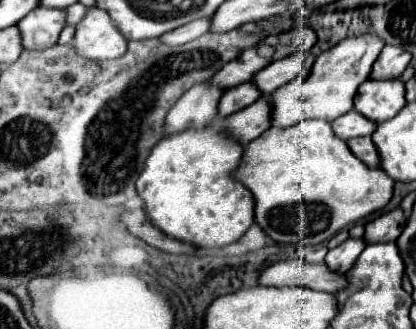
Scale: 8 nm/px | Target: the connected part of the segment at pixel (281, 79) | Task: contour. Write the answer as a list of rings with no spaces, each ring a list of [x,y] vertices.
[[[297,52],[293,56],[285,56],[277,62],[271,62],[265,68],[261,68],[253,76],[251,82],[255,84],[257,90],[261,90],[263,94],[269,94],[269,92],[277,90],[279,86],[287,84],[289,80],[307,76],[313,62],[315,62],[315,56],[311,56],[311,52]]]

